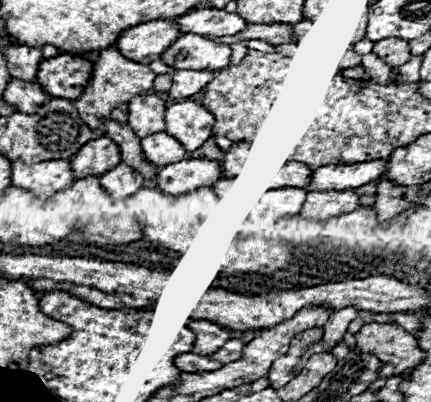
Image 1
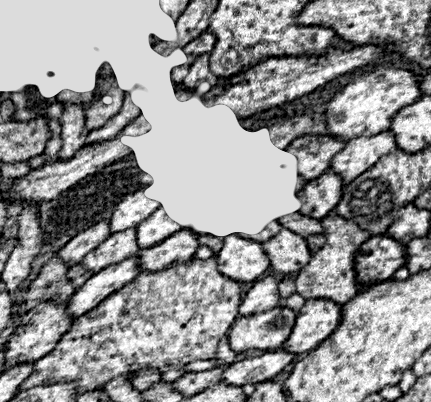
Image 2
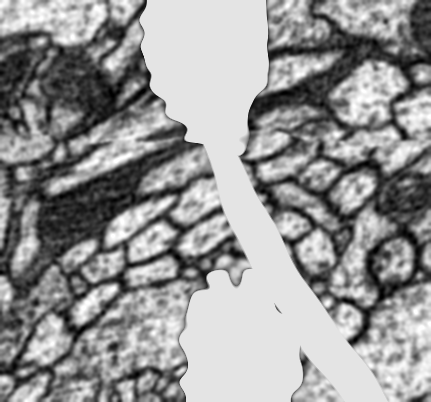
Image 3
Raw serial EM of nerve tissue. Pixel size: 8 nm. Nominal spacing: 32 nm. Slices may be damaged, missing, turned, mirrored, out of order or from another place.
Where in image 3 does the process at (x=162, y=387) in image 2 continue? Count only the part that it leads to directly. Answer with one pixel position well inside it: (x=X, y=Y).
(x=152, y=400)

